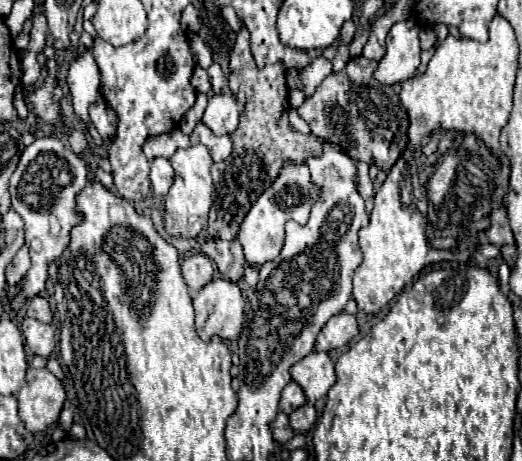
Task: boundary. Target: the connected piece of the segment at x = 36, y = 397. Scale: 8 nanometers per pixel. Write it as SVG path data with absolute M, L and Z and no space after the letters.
M48 368L26 372L26 384L18 394L18 412L32 434L56 424L64 402L64 384Z

